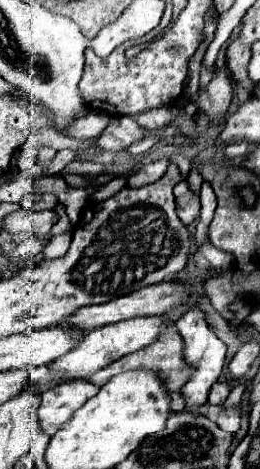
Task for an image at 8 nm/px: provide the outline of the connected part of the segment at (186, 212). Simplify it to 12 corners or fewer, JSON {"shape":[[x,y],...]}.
{"shape":[[177,183],[177,215],[191,225],[201,213],[199,195]]}

